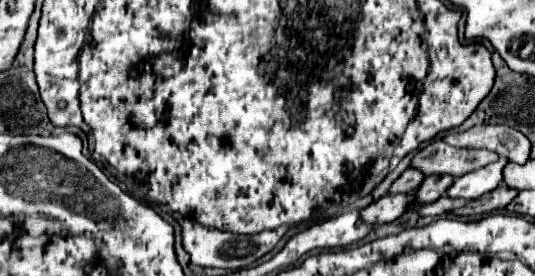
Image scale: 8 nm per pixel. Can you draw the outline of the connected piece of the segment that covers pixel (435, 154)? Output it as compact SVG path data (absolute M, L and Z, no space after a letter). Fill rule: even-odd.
M442 139L430 141L422 151L418 151L412 159L412 167L420 169L424 175L452 175L462 177L470 171L486 167L498 159L496 153L488 149L464 149L452 147Z

